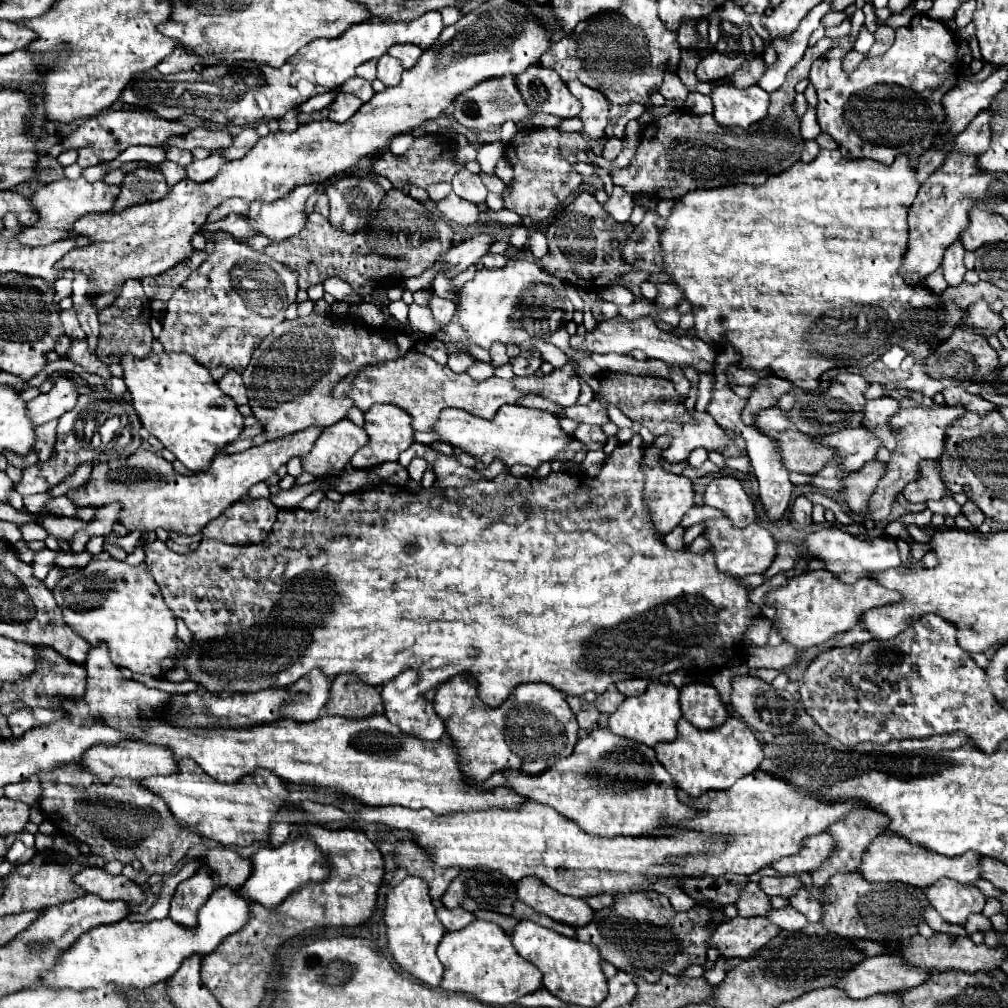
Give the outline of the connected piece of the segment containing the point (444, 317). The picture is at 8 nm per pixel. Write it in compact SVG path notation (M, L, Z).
M433 296L433 300L429 302L429 308L433 312L433 318L441 324L441 328L455 316L455 310L457 310L453 302L443 300L443 298L437 298L437 296Z

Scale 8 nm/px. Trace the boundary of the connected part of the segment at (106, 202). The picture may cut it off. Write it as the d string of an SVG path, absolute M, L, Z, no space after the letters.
M83 176L77 180L57 180L43 188L39 188L33 194L33 204L41 216L41 220L35 226L23 227L21 242L29 246L45 246L54 242L65 240L71 236L71 226L85 214L91 212L109 212L115 204L115 198L119 196L121 186L111 186L107 182L87 182Z

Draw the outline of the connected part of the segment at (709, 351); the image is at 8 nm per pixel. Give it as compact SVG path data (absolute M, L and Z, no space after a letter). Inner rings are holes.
M643 317L633 322L621 322L621 320L603 320L597 324L595 330L591 330L587 336L571 336L571 346L575 350L589 350L597 354L617 352L617 354L629 354L631 350L641 350L647 354L647 358L659 358L667 362L669 366L693 366L701 372L713 372L715 362L715 348L699 338L691 338L687 335L674 336L667 331L657 329L656 323L650 317Z

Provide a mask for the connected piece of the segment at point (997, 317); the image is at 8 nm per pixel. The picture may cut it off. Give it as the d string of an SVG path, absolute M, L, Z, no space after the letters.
M979 300L979 302L975 302L967 308L965 324L973 326L975 330L979 330L985 336L993 336L993 334L997 334L999 330L1005 328L1003 316L999 312L989 310L989 304L983 302L983 300Z

